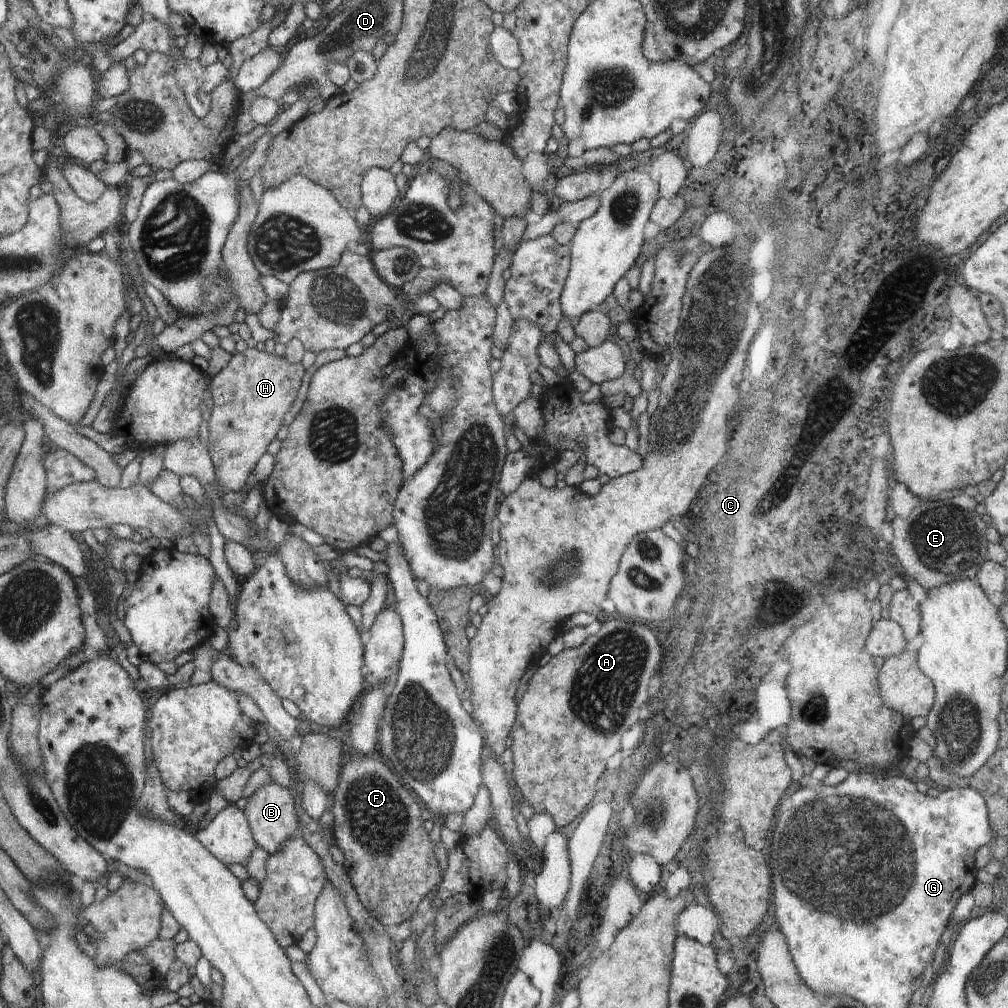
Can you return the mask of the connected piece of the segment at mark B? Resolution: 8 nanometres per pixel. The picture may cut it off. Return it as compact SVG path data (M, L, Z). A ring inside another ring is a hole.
M273 780L260 787L248 797L243 812L248 819L252 836L258 847L263 848L269 855L281 850L281 846L293 835L298 834L297 812L288 788L278 785Z

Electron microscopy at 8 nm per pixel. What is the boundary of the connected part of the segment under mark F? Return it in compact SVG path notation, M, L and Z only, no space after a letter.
M347 753L344 758L330 808L334 815L332 831L335 844L344 854L342 866L364 908L386 928L392 925L398 927L418 910L418 904L426 898L426 894L430 894L443 881L432 850L433 844L422 827L420 814L423 808L376 755Z

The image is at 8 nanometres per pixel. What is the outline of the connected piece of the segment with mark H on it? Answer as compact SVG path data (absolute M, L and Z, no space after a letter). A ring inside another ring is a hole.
M247 348L243 352L232 354L231 361L214 377L209 378L208 387L212 393L214 405L209 426L208 452L213 459L213 469L221 486L224 497L229 491L235 494L246 484L251 470L261 456L266 454L266 448L276 438L283 416L288 412L302 384L305 369L301 363L290 363L285 357L272 355L266 351Z

